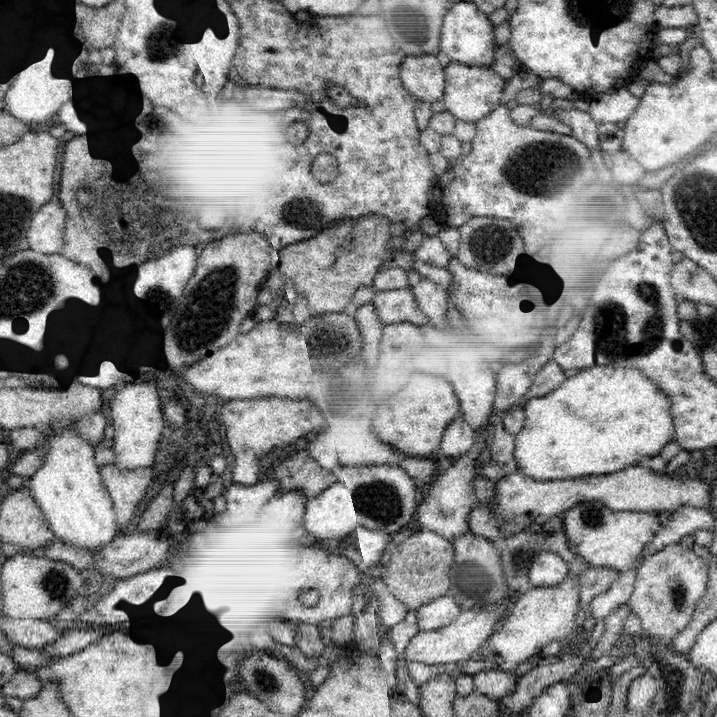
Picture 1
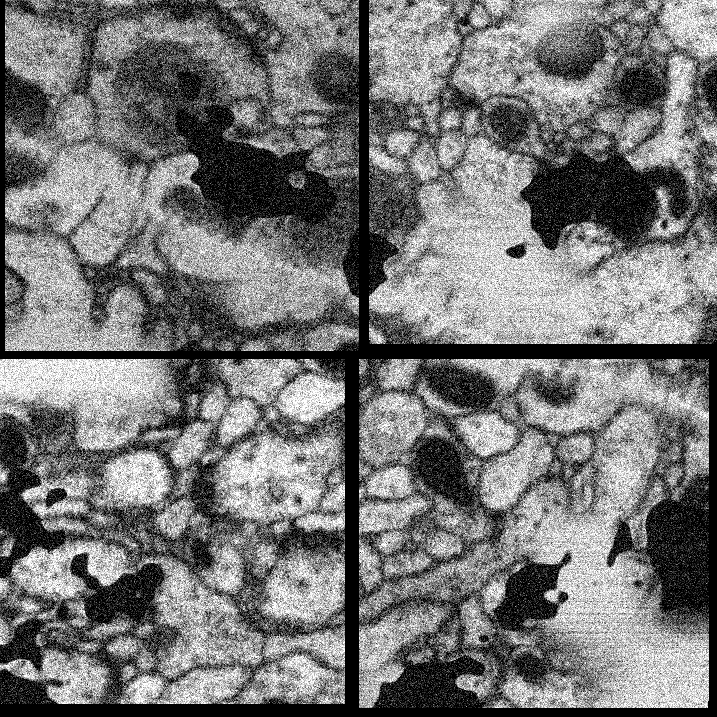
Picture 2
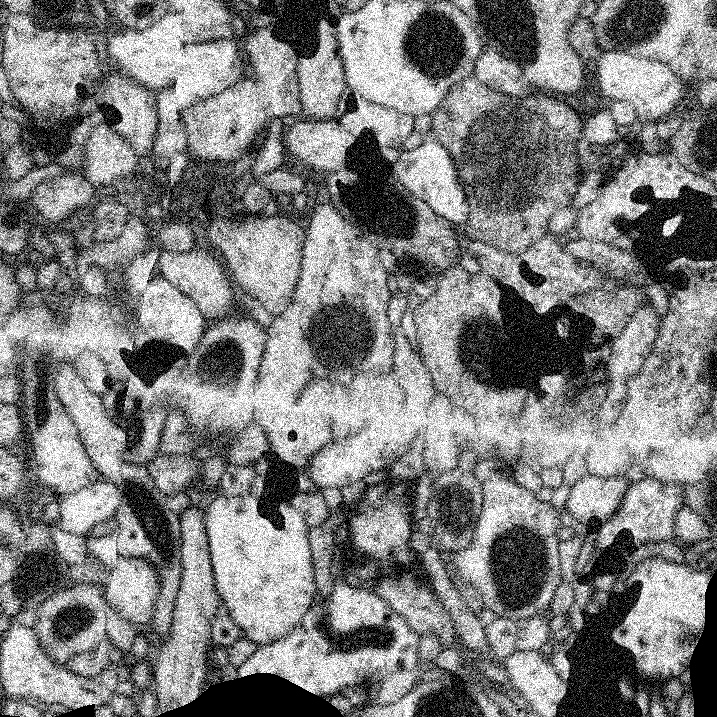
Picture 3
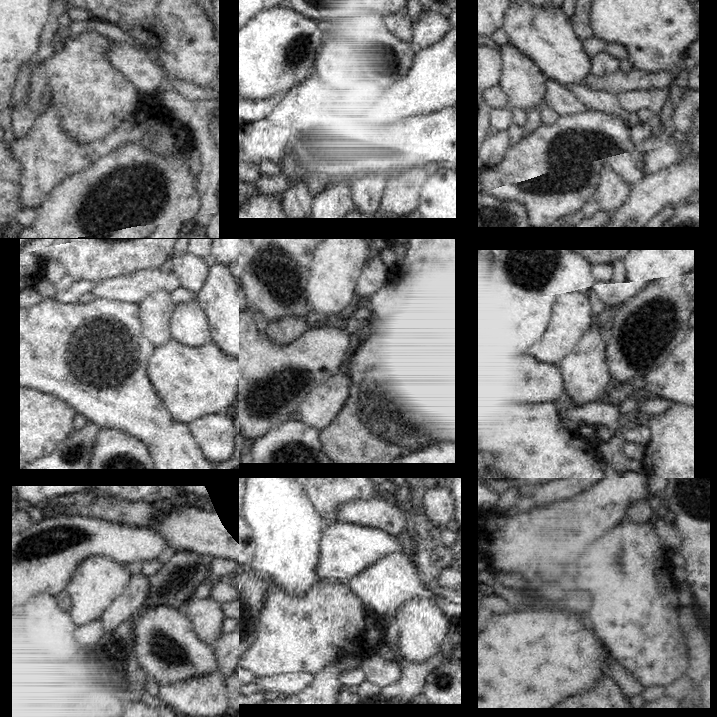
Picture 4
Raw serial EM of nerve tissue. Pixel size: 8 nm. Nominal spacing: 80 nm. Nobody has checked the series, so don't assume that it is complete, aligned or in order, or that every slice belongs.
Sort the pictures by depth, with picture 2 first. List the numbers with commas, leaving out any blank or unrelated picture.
2, 1, 3, 4

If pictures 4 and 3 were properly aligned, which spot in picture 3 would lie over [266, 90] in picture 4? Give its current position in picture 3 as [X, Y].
[114, 285]

